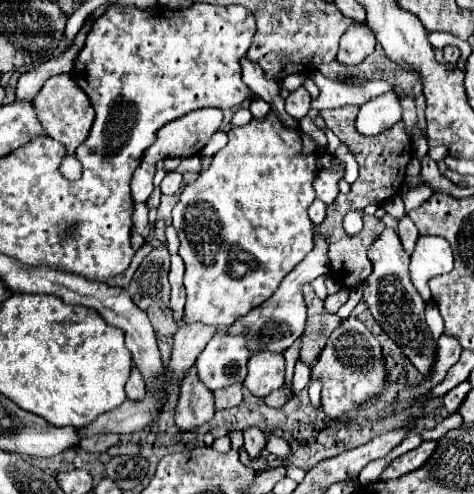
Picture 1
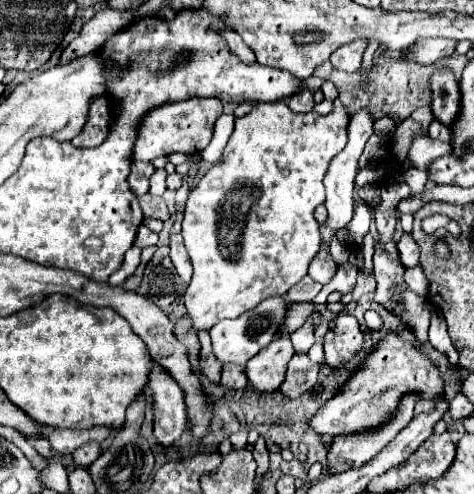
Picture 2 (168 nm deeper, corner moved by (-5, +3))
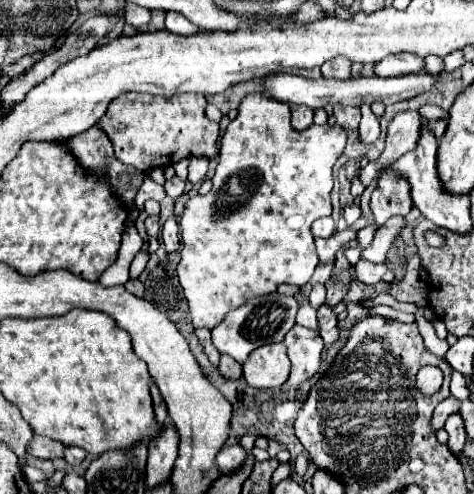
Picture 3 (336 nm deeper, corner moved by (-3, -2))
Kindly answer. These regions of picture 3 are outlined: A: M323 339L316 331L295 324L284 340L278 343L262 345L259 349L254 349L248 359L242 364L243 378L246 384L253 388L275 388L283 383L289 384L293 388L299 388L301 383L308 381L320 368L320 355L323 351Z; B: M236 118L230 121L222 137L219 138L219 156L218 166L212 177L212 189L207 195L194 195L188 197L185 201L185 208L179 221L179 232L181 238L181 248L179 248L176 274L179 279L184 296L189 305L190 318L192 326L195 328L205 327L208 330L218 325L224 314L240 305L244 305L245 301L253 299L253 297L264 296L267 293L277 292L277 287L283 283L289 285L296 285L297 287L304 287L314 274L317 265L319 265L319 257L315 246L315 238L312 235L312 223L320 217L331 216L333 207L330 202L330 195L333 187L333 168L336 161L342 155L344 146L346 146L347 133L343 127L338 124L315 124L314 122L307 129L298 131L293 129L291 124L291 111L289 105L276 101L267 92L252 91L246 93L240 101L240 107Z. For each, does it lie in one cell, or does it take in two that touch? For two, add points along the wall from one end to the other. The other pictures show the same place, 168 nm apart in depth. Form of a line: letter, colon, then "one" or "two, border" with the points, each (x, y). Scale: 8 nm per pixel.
A: two, border (280, 342), (284, 345), (290, 362), (287, 382)
B: one

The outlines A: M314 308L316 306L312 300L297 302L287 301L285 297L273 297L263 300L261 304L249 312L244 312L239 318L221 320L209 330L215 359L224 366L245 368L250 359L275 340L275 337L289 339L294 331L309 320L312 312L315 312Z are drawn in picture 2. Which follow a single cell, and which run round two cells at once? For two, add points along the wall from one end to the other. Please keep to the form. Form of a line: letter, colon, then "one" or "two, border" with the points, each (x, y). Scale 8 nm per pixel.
A: two, border (287, 301), (285, 311), (282, 314), (282, 321), (274, 334), (275, 336)

